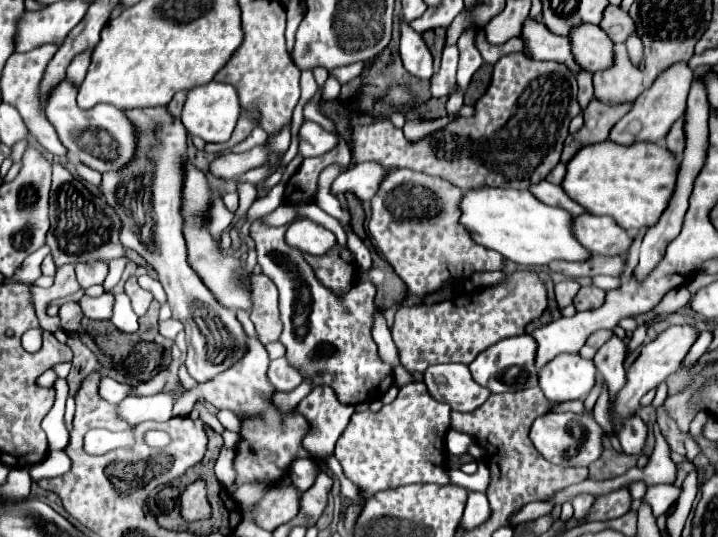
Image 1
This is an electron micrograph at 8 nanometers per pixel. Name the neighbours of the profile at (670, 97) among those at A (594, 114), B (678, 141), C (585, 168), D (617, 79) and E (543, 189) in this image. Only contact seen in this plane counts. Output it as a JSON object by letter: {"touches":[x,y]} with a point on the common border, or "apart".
{"A":{"touches":[618,120]},"B":{"touches":[670,126]},"C":{"touches":[632,143]},"D":{"touches":[638,96]},"E":"apart"}

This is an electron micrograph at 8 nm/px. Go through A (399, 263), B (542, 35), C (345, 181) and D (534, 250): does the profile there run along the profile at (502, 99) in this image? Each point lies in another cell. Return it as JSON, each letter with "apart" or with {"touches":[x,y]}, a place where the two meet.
{"A":{"touches":[434,175]},"B":{"touches":[551,61]},"C":{"touches":[377,161]},"D":{"touches":[497,188]}}

